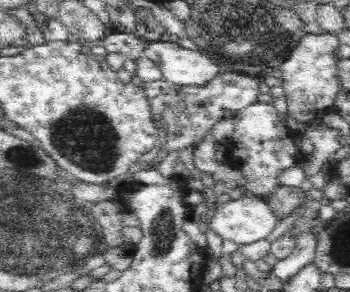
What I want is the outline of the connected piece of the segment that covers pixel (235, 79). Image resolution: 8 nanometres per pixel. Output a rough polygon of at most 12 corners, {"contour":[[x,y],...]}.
{"contour":[[258,80],[144,84],[160,153],[180,153],[257,101]]}

